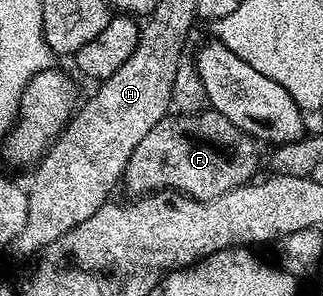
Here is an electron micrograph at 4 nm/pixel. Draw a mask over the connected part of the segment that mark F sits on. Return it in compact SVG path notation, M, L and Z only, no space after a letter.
M206 108L198 113L180 113L175 117L161 119L149 132L149 136L145 136L145 140L133 148L133 156L129 156L129 164L125 164L121 179L122 189L127 189L131 196L146 196L152 192L168 190L186 194L188 198L216 198L234 186L246 186L256 177L260 143L231 123L221 112Z

